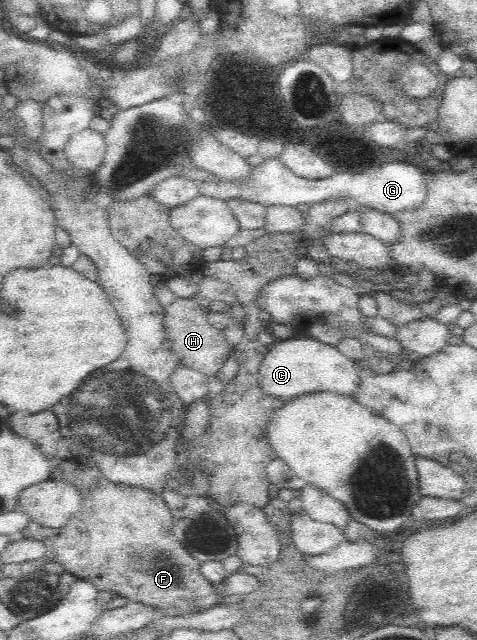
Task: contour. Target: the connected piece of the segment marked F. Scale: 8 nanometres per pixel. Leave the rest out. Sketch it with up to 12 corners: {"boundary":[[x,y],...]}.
{"boundary":[[90,455],[65,526],[24,538],[99,591],[187,615],[218,587],[175,538],[160,494],[111,483]]}

